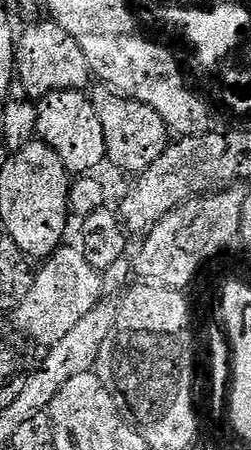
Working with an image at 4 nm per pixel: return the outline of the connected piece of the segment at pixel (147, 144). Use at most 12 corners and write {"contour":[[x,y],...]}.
{"contour":[[109,86],[92,92],[106,158],[148,170],[172,129],[148,106]]}

